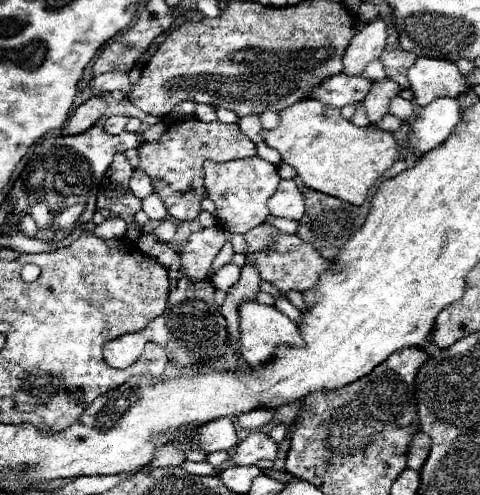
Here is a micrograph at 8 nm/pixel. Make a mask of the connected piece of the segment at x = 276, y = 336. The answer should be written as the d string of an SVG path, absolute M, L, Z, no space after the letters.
M244 300L238 312L240 312L240 340L238 340L240 348L238 350L242 360L246 364L252 364L252 368L266 362L274 354L278 344L290 344L290 346L304 344L298 334L298 326L288 316L284 316L276 306L266 306L256 300Z

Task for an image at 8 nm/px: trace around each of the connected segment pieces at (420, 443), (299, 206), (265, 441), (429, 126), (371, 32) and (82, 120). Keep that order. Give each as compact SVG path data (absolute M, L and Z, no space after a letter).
M418 432L416 436L412 436L412 444L408 446L408 468L420 470L424 460L430 454L430 446L432 446L432 440L428 434Z
M280 180L276 194L268 200L268 208L274 216L300 220L304 216L304 200L294 180Z
M252 432L244 442L238 444L238 450L232 458L228 458L220 468L228 468L232 464L246 464L252 466L262 458L274 460L278 444L264 432Z
M450 96L436 98L434 102L430 102L428 106L418 110L418 114L410 126L408 144L420 156L420 154L436 148L438 144L442 144L450 136L450 132L458 120L460 120L458 100L450 98Z
M376 18L376 20L368 22L366 28L350 40L350 44L342 56L342 64L344 64L342 72L350 74L350 76L362 74L368 62L380 58L380 54L386 46L386 38L388 38L386 20Z
M92 96L90 100L86 100L84 104L80 104L76 110L74 110L74 116L66 122L62 134L80 134L88 128L92 128L96 122L100 122L100 118L104 116L106 112L106 98L102 96Z

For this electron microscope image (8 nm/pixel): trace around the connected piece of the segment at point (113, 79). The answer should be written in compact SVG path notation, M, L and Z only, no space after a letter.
M109 72L101 74L90 82L93 91L112 92L114 90L122 90L128 98L131 94L131 84L128 74L121 72Z

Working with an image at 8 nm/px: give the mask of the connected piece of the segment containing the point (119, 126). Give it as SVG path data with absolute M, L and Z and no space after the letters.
M110 116L110 118L106 118L106 122L102 124L102 128L104 128L104 132L108 132L108 134L118 134L118 132L124 130L126 120L128 120L128 118L124 118L124 116Z

